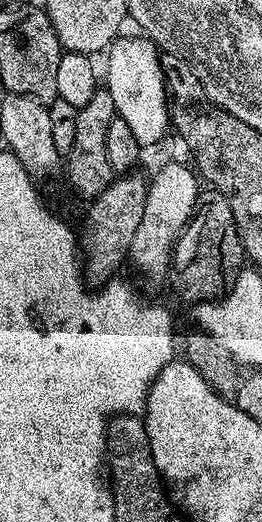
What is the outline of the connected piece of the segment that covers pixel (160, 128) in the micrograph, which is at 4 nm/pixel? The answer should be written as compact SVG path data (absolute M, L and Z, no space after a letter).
M118 38L108 49L104 87L109 89L118 117L127 122L141 146L157 144L171 128L171 104L167 99L165 76L161 70L158 49L152 40L124 40Z

